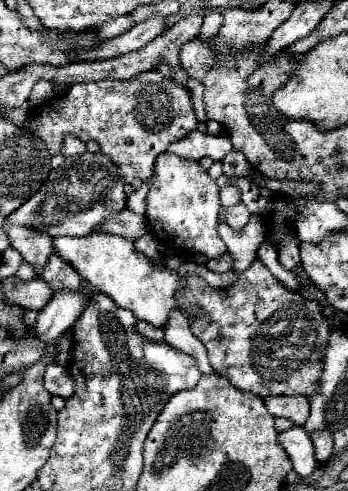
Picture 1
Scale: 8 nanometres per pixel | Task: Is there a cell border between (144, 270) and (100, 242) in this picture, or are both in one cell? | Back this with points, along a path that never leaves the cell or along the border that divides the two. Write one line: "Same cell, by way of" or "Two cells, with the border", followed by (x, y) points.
Same cell, by way of (121, 261)

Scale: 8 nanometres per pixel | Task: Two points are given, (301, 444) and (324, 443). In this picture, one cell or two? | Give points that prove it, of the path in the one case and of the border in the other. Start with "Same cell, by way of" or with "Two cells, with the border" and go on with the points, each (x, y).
Two cells, with the border (311, 436), (314, 444), (315, 456), (316, 459), (319, 461), (319, 464)

